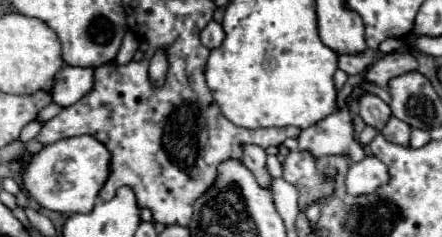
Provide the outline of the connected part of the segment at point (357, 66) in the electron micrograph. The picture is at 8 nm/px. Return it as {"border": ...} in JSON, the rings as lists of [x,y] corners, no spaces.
{"border":[[[367,49],[363,55],[341,55],[339,57],[339,69],[345,71],[347,75],[363,75],[367,67],[373,61],[373,51]]]}

